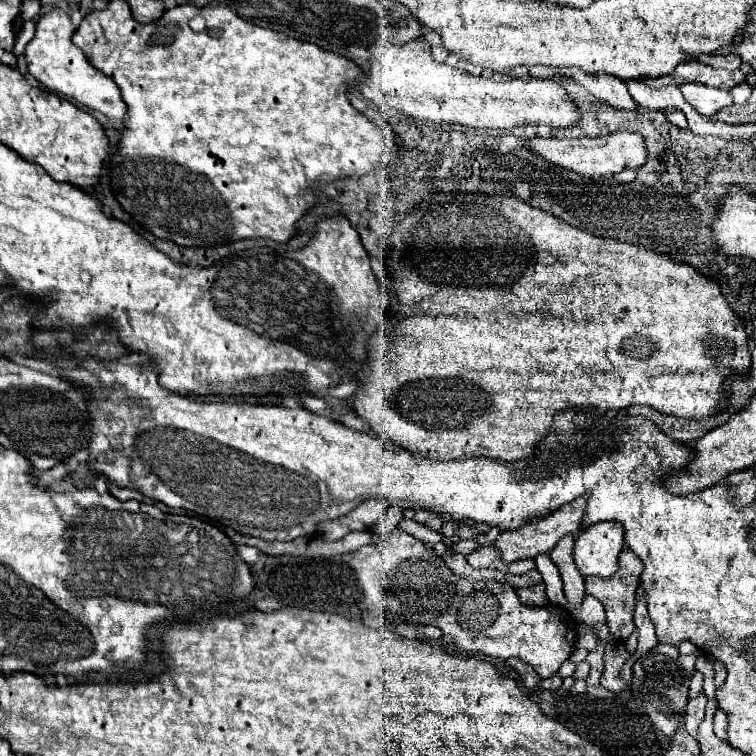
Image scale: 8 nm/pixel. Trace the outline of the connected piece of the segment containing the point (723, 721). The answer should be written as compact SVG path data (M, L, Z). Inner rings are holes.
M716 710L716 716L714 716L714 732L718 738L726 740L728 734L726 734L726 728L728 728L728 714L724 710Z

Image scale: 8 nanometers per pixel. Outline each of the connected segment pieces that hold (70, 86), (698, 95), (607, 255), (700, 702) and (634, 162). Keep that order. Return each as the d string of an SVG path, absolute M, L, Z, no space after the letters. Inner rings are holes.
M58 8L40 16L36 22L36 34L26 46L28 72L46 88L50 88L62 96L68 96L68 98L76 100L78 104L84 104L92 110L98 110L112 120L124 122L128 118L128 106L122 100L118 84L114 84L112 78L104 76L92 64L88 64L86 56L72 44L74 30L76 28L70 22L70 16Z
M688 82L678 86L688 104L692 104L702 116L712 116L732 104L732 96L724 88L710 88L700 82Z
M496 202L444 204L444 210L436 210L436 216L424 216L424 212L423 208L412 209L384 241L386 250L390 246L390 266L387 266L388 295L376 280L370 256L364 250L358 232L356 232L356 284L330 284L336 296L340 298L340 312L346 316L352 330L356 330L356 378L364 370L368 370L366 366L368 358L372 364L372 372L364 378L360 392L356 392L354 396L354 410L360 418L372 424L378 436L388 436L388 442L400 444L412 454L424 454L436 460L484 456L502 462L532 464L534 456L538 454L540 442L552 432L554 416L568 408L584 406L592 408L590 414L604 416L608 410L624 410L634 404L646 404L662 414L700 420L718 414L726 406L726 398L730 398L730 392L724 390L722 384L730 376L738 374L742 378L748 378L750 354L744 320L730 308L730 304L722 296L722 288L714 274L710 278L692 268L690 264L678 262L676 256L672 256L670 252L660 252L658 246L634 238L634 232L628 224L610 232L600 232L596 224L592 224L592 228L586 226L586 230L582 230L570 226L568 222L556 216L544 216L544 212L536 212L536 208L528 204L496 204Z
M700 694L698 698L692 698L690 702L688 702L688 710L686 710L685 714L685 726L688 733L695 739L698 740L698 727L703 721L704 718L704 708L706 708L706 696L704 694Z
M616 132L598 138L530 138L526 148L542 156L546 162L572 170L580 176L612 176L626 168L640 168L646 162L644 138L632 132Z

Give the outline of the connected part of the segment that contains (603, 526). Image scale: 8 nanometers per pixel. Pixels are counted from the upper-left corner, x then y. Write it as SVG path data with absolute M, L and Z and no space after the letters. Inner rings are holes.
M598 522L588 526L574 544L574 562L582 576L612 578L618 570L618 554L624 548L624 526Z

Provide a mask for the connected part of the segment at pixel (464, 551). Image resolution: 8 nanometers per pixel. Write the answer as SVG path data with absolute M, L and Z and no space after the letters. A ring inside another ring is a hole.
M462 540L462 542L456 542L456 544L446 542L446 544L448 544L450 550L454 550L456 554L462 554L462 556L468 556L470 552L474 552L480 546L476 540Z

